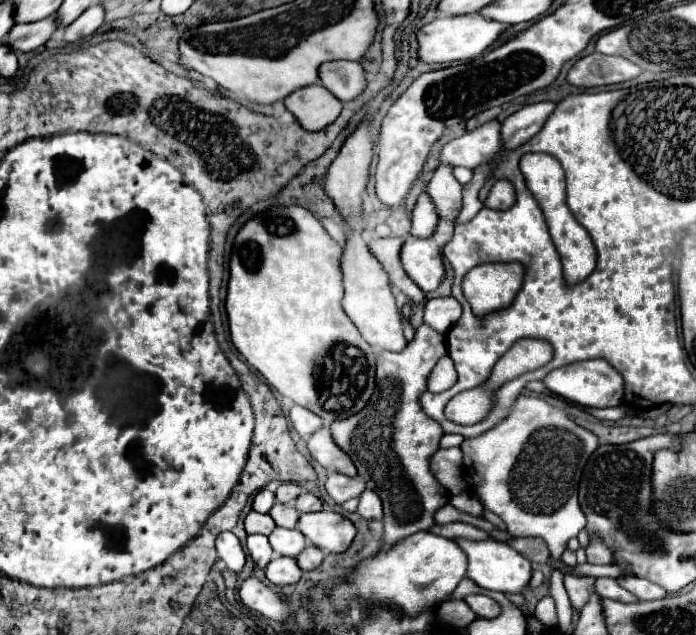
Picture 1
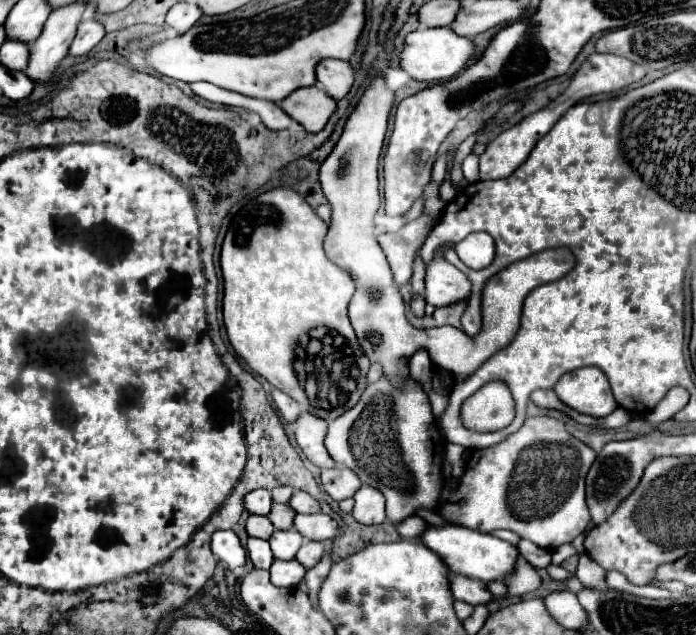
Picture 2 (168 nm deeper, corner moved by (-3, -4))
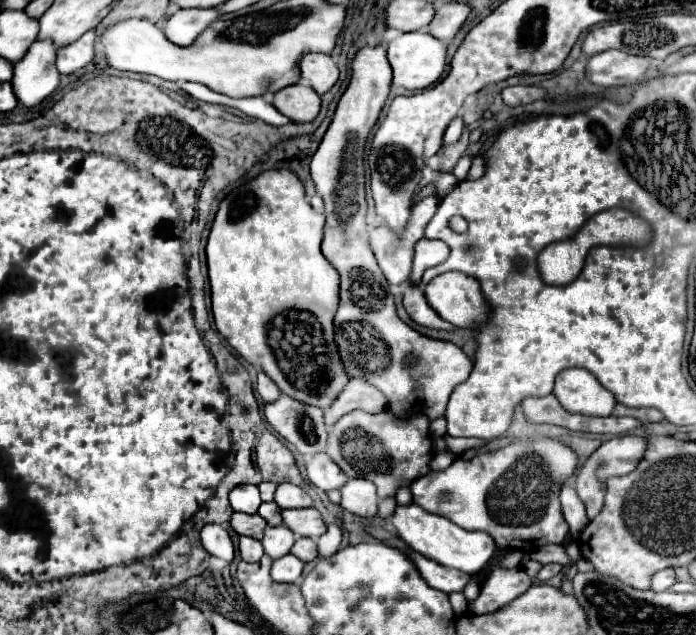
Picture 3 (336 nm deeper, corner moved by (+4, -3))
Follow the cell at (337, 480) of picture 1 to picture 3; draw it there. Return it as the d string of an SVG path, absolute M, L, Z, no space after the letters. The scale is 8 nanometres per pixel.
M324 452L308 460L306 472L308 472L310 482L324 492L338 490L348 482L346 474L342 474L342 470L338 470L338 466Z

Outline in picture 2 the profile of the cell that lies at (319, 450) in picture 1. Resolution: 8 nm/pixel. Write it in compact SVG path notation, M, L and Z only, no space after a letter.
M301 411L301 415L295 419L295 439L301 451L307 455L307 459L317 467L335 467L335 461L325 449L325 431L327 421L317 419L315 415L309 415L309 411Z

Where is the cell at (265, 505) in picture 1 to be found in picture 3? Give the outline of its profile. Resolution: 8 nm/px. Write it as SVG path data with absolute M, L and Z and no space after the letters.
M252 484L236 486L236 488L230 492L230 506L234 508L234 512L256 514L260 504L262 504L260 492L258 492L258 488L252 486Z

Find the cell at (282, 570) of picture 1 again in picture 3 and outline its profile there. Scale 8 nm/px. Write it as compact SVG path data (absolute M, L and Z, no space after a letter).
M286 554L272 562L270 576L274 582L296 582L298 576L302 574L302 568L304 564L294 554Z

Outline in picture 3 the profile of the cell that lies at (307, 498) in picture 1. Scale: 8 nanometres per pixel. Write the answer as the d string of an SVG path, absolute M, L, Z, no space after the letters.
M288 482L278 484L274 502L280 508L310 508L312 506L312 498L300 486L294 486Z

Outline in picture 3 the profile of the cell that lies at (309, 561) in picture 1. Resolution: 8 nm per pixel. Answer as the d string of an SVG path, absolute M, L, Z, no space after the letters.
M298 538L294 542L294 546L292 546L292 554L296 558L300 558L302 562L310 562L310 560L314 560L318 556L316 542L312 538Z

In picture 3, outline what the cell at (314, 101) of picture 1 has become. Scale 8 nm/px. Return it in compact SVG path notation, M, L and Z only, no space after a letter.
M292 84L276 92L272 104L292 122L312 122L320 112L322 100L310 86Z

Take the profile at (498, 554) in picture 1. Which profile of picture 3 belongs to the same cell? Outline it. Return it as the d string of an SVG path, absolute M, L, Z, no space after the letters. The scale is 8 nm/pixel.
M416 504L410 506L396 506L390 524L396 528L396 534L418 554L432 558L434 562L446 566L446 568L456 568L462 570L466 574L478 574L482 572L488 562L492 560L494 552L496 552L496 542L490 534L486 532L470 532L464 530L460 526L456 526L454 522L450 522L448 518L440 518L436 514L430 514L426 510L422 510Z

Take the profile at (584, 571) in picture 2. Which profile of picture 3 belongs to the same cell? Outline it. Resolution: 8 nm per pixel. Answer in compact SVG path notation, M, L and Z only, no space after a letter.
M544 546L542 550L530 552L530 558L540 562L540 564L548 564L548 562L558 562L562 566L572 566L572 558L566 554L566 550L562 546Z

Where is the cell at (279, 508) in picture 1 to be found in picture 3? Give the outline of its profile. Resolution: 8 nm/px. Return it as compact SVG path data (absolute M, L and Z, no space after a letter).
M266 502L260 506L258 514L268 522L268 526L282 526L282 514L280 514L280 506L276 502Z

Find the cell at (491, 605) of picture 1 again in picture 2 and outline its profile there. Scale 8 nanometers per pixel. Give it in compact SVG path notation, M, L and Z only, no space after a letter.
M449 575L449 587L455 599L471 603L471 605L489 603L493 599L487 585L481 583L479 579L469 579L463 575Z

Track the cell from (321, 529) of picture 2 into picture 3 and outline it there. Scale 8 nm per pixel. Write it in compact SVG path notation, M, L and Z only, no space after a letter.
M296 508L296 510L282 510L284 524L296 536L320 538L326 532L326 524L316 508Z

